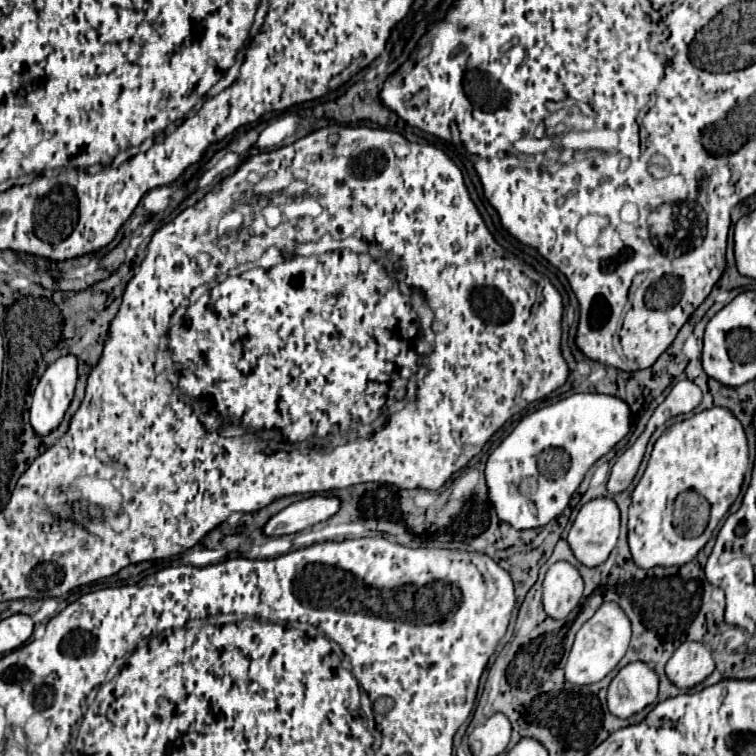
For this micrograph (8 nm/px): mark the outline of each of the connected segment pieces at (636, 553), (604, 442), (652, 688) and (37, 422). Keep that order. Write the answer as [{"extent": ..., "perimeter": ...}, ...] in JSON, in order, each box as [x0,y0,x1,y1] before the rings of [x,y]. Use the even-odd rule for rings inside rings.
[{"extent":[628,407,747,569],"perimeter":[[[712,407],[668,427],[654,443],[648,467],[632,493],[628,545],[634,563],[642,569],[690,563],[740,495],[747,469],[747,436],[728,409]]]},{"extent":[484,393,628,529],"perimeter":[[[600,393],[570,395],[526,415],[486,461],[484,475],[488,499],[492,501],[498,517],[514,529],[536,529],[548,525],[564,511],[586,471],[618,441],[622,441],[628,431],[628,403]],[[542,453],[548,457],[542,459]]]},{"extent":[608,661,658,719],"perimeter":[[[640,661],[618,671],[608,687],[608,709],[614,717],[628,719],[652,705],[658,695],[658,675]]]},{"extent":[30,357,76,437],"perimeter":[[[60,357],[46,369],[30,407],[30,425],[38,437],[54,431],[62,419],[76,387],[76,357]]]}]

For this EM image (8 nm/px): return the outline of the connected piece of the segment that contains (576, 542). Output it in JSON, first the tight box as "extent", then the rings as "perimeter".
{"extent":[568,499,620,567],"perimeter":[[[592,499],[586,505],[582,505],[578,517],[574,519],[570,533],[568,533],[568,545],[574,553],[574,557],[586,565],[586,567],[598,567],[602,565],[610,551],[616,547],[618,541],[618,533],[620,533],[620,511],[618,505],[612,499]]]}

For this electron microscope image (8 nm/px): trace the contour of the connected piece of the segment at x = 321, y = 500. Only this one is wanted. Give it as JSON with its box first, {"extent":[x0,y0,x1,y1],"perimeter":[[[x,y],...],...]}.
{"extent":[262,495,340,537],"perimeter":[[[312,495],[306,499],[300,499],[274,517],[268,519],[268,523],[262,527],[262,533],[268,537],[280,537],[280,535],[292,535],[306,527],[312,527],[320,521],[326,521],[340,509],[336,497],[322,497]]]}

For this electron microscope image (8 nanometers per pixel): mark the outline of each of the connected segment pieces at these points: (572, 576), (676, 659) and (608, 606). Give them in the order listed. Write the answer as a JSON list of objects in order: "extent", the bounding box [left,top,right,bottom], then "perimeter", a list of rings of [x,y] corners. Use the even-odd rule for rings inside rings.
[{"extent":[542,561,584,619],"perimeter":[[[566,561],[550,565],[542,585],[542,605],[546,615],[552,619],[566,619],[570,611],[578,607],[584,591],[584,581],[580,573]]]},{"extent":[666,641,714,691],"perimeter":[[[694,641],[680,645],[666,663],[666,677],[682,691],[702,683],[714,671],[714,659],[710,649]]]},{"extent":[564,603,630,685],"perimeter":[[[604,603],[598,613],[584,623],[584,627],[578,631],[574,647],[570,651],[568,663],[564,667],[566,679],[574,685],[592,685],[602,681],[624,657],[628,643],[630,643],[630,621],[626,621],[626,615],[618,605],[614,603]]]}]

